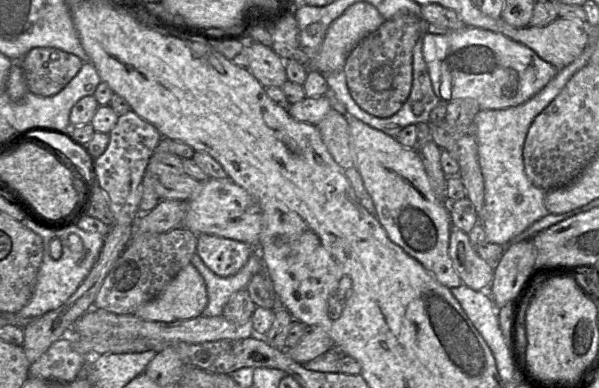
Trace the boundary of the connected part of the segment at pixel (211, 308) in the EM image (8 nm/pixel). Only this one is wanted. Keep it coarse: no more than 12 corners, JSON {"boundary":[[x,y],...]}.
{"boundary":[[253,250],[235,275],[216,275],[196,253],[190,263],[205,281],[208,302],[201,314],[221,316],[229,298],[263,272]]}

